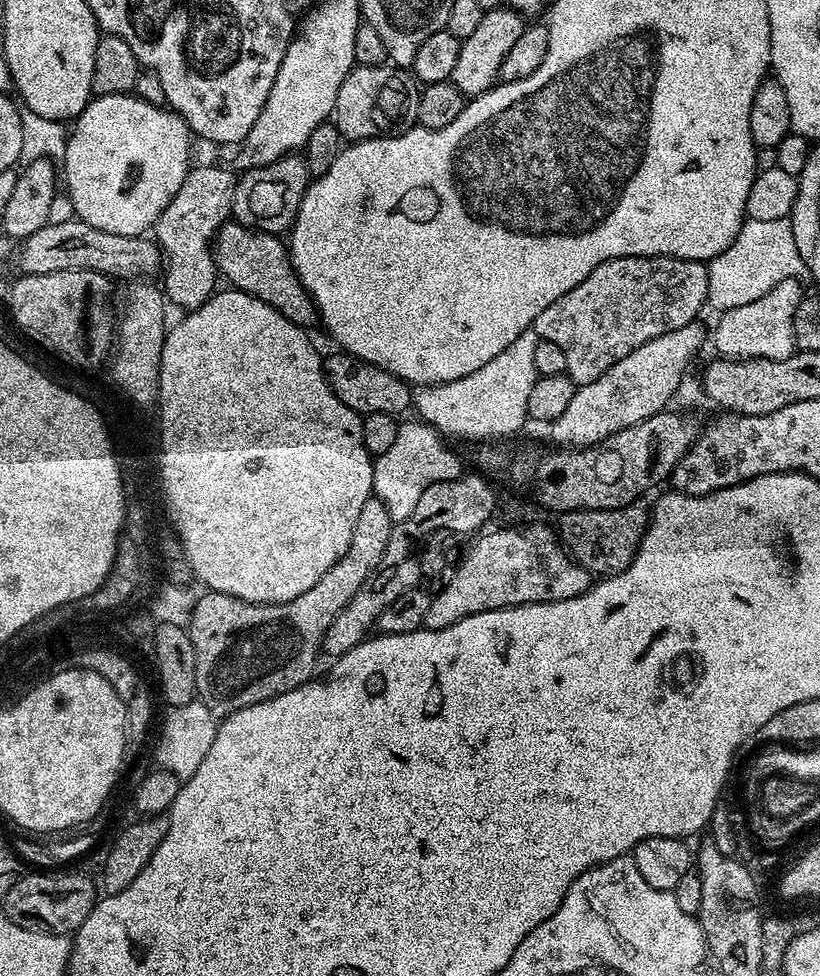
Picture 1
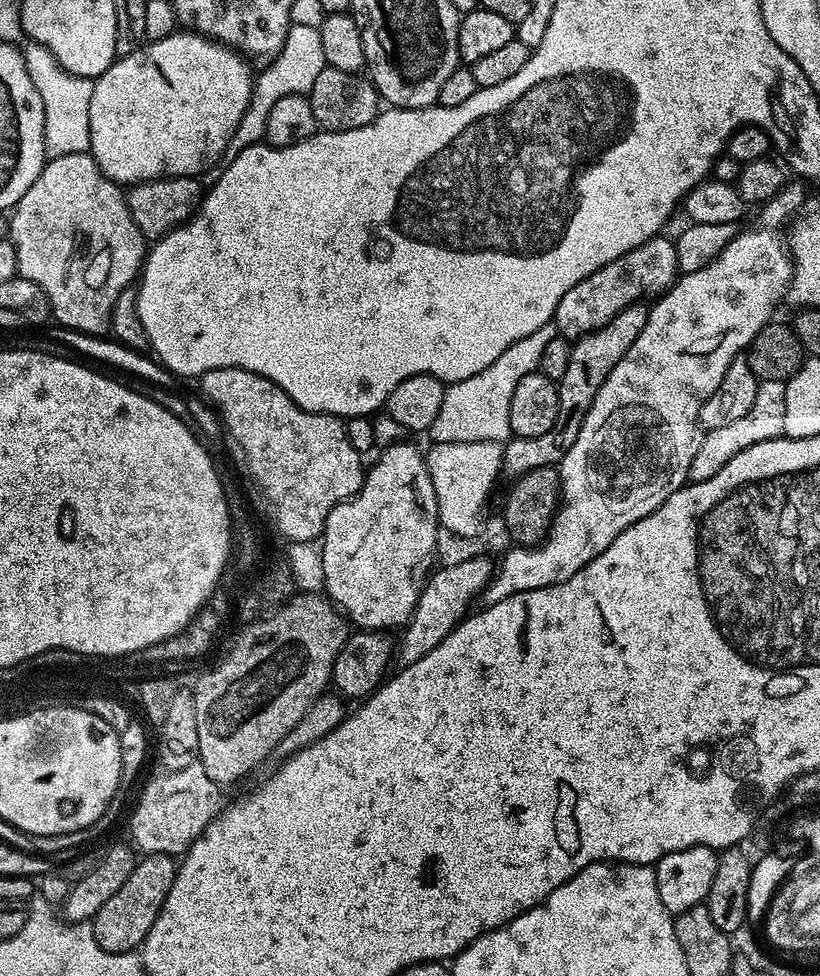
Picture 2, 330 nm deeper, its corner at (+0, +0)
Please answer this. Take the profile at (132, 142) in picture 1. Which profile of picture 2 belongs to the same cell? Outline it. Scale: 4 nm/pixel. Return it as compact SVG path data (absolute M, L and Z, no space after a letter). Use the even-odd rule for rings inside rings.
M177 30L166 38L145 42L134 49L128 56L121 56L112 61L112 65L101 76L95 77L94 94L90 94L90 154L98 162L98 166L112 180L121 186L142 184L145 180L159 180L166 176L199 177L199 172L221 163L227 150L227 144L238 129L238 124L245 114L252 96L254 72L248 69L249 61L241 53L226 44L218 44L214 40L201 36L191 30Z

